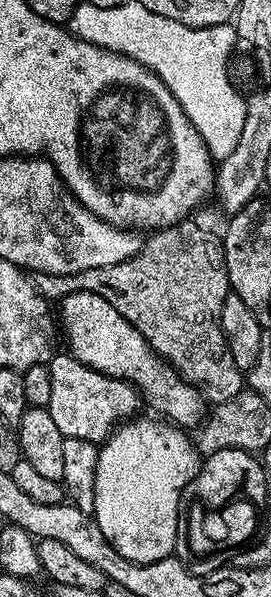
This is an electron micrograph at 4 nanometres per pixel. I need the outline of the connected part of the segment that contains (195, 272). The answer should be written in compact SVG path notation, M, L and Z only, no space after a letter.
M185 219L169 225L151 234L149 241L140 246L140 252L122 263L110 267L98 267L90 271L78 271L70 275L50 275L49 273L32 273L32 285L50 303L59 303L66 295L74 291L88 291L102 295L122 319L126 319L146 339L159 357L163 357L186 381L191 381L196 390L204 396L205 402L219 403L234 399L245 388L246 377L234 363L230 347L222 335L222 303L226 303L228 276L224 258L224 242L208 229L195 225L192 219Z

